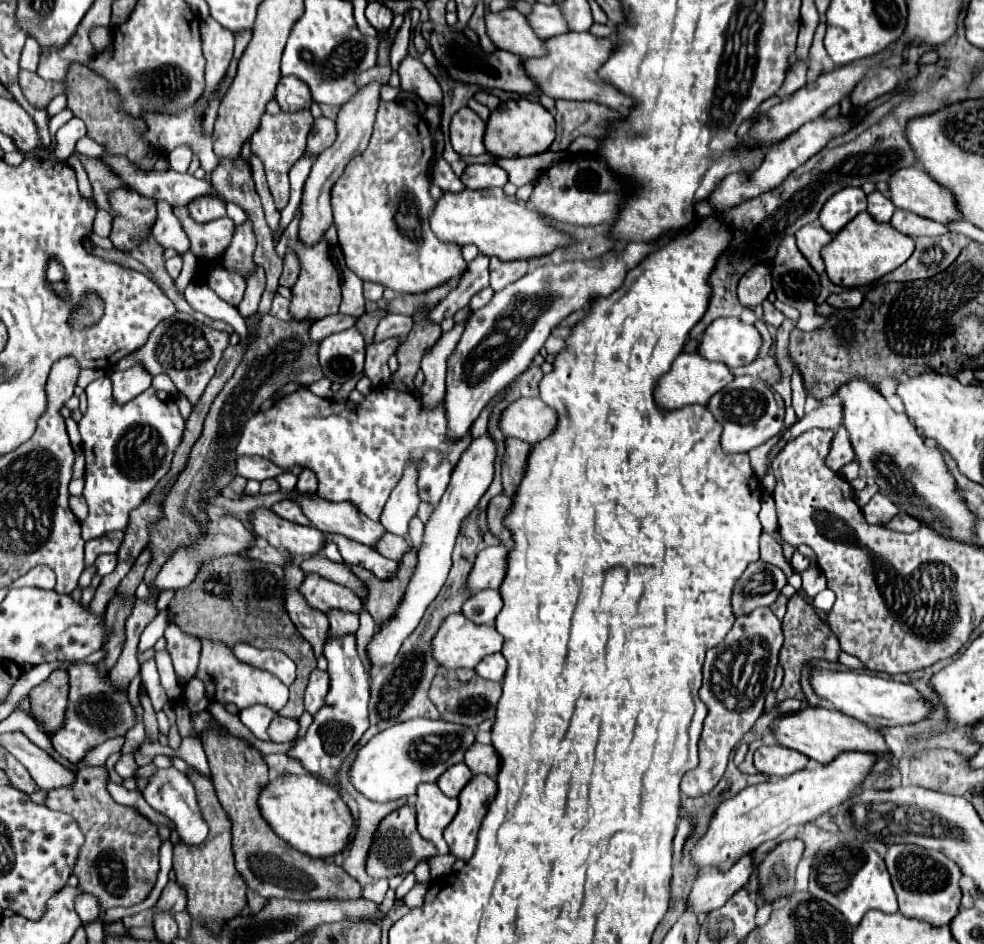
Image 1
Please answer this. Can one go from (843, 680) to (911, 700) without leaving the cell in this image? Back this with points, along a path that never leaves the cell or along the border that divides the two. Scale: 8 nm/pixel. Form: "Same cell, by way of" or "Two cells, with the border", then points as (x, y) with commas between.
Same cell, by way of (856, 693)

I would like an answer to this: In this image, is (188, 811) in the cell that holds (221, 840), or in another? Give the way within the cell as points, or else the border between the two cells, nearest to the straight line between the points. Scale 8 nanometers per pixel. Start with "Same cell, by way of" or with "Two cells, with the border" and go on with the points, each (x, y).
Two cells, with the border (180, 838), (186, 844), (200, 845), (207, 838), (209, 832), (208, 825), (205, 823), (197, 803), (195, 788), (186, 775)

